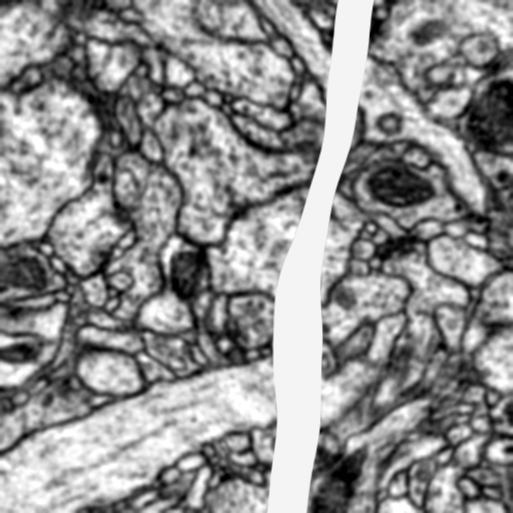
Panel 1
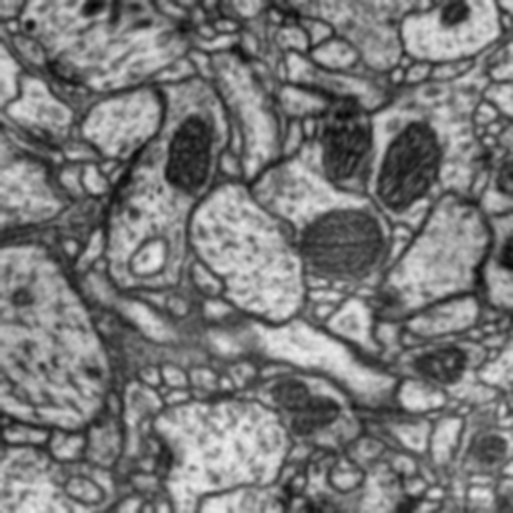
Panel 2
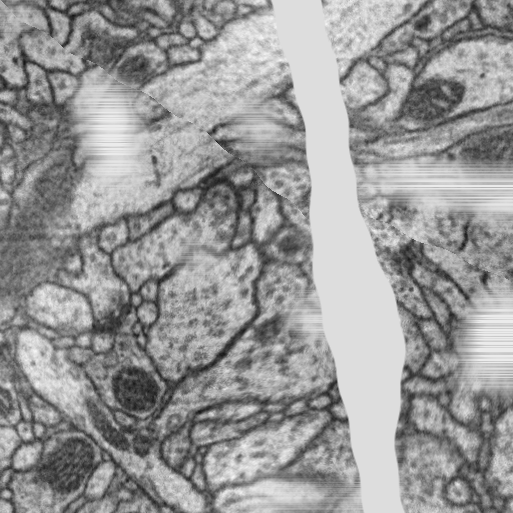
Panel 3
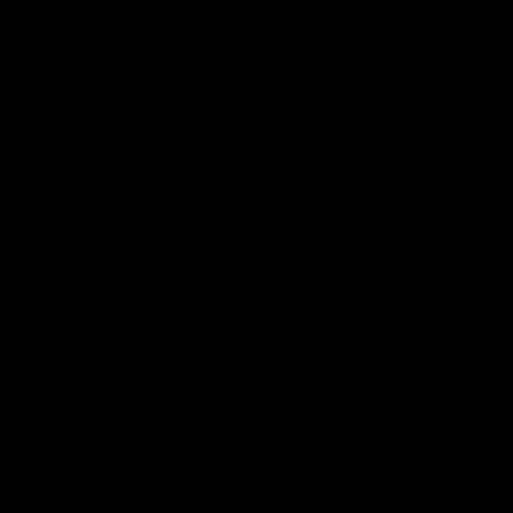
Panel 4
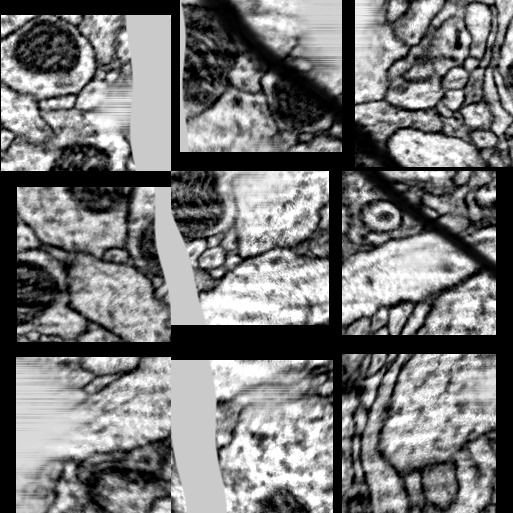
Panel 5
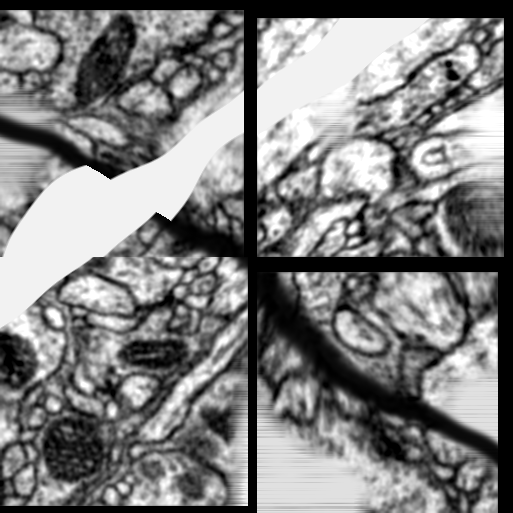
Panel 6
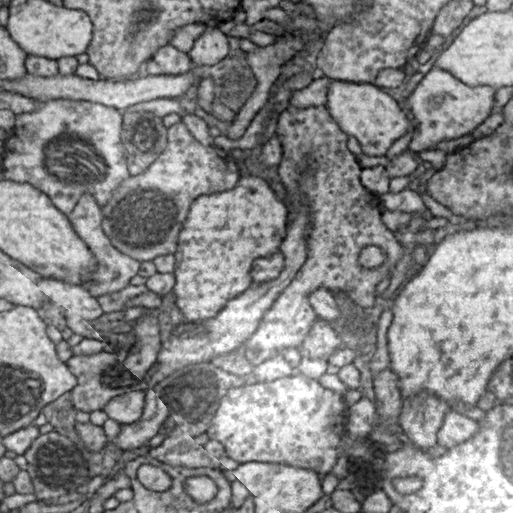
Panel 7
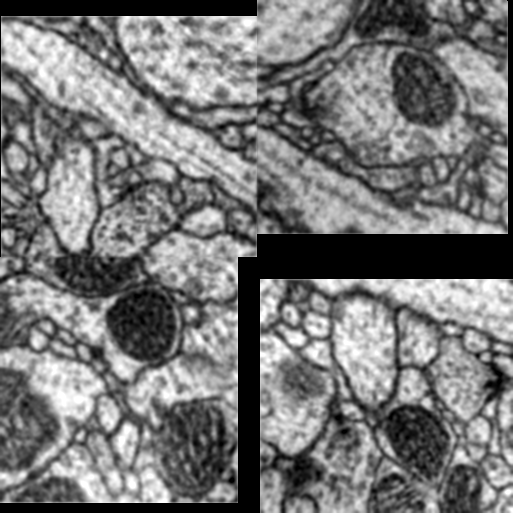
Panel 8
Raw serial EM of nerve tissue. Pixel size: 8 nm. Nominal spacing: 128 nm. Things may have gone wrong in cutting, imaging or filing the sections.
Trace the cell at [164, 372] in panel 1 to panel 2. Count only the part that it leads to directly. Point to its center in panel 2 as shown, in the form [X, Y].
[180, 71]

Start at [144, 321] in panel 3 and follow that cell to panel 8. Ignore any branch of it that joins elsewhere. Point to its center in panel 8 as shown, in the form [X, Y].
[316, 325]

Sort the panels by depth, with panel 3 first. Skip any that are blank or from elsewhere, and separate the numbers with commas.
3, 1, 6, 7, 2, 5, 8

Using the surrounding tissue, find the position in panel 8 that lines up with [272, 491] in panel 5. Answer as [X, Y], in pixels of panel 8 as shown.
[402, 103]

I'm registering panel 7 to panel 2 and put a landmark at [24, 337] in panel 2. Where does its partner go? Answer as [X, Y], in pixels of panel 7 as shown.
[456, 329]

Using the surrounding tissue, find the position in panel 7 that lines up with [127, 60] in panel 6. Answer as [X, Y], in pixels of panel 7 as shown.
[155, 33]

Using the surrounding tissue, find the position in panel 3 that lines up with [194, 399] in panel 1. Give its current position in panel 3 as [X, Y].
[234, 85]

